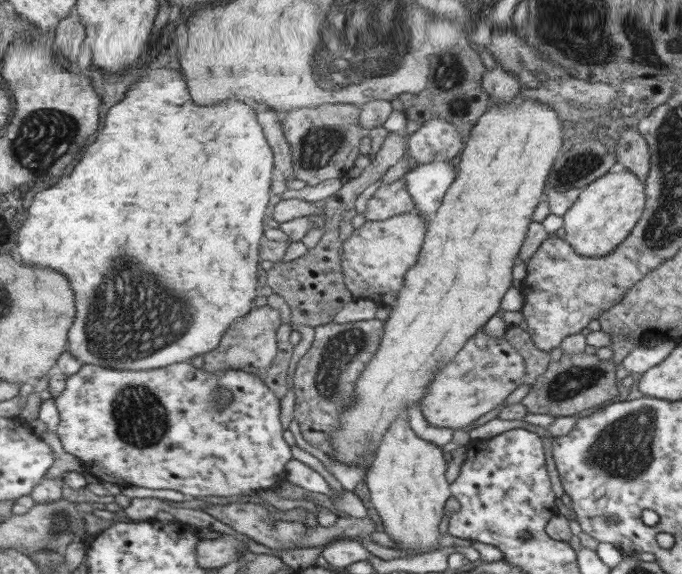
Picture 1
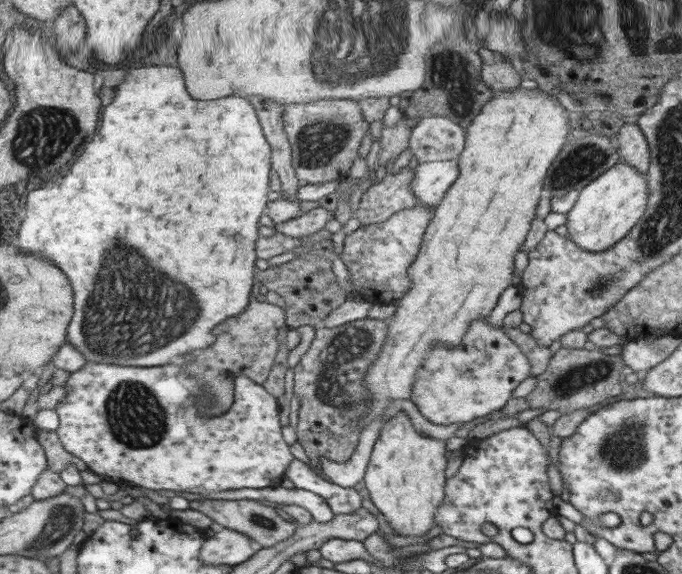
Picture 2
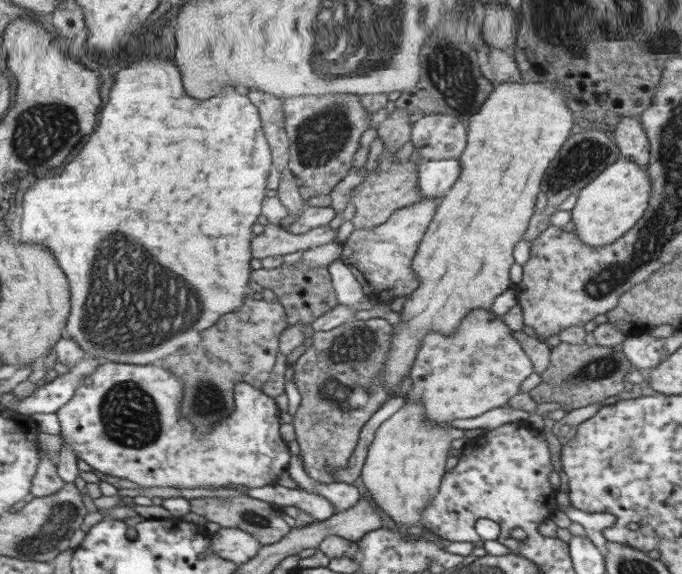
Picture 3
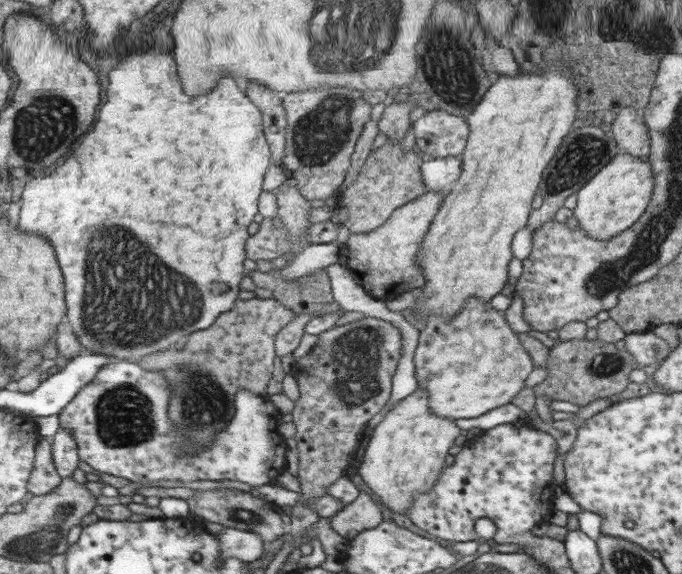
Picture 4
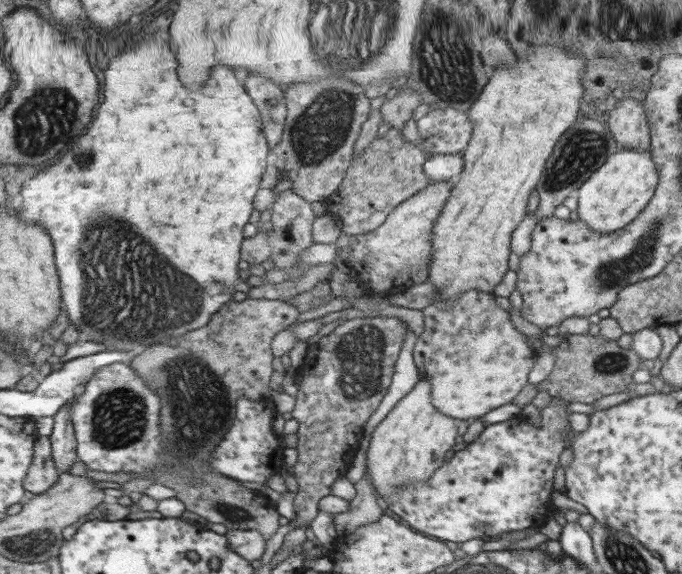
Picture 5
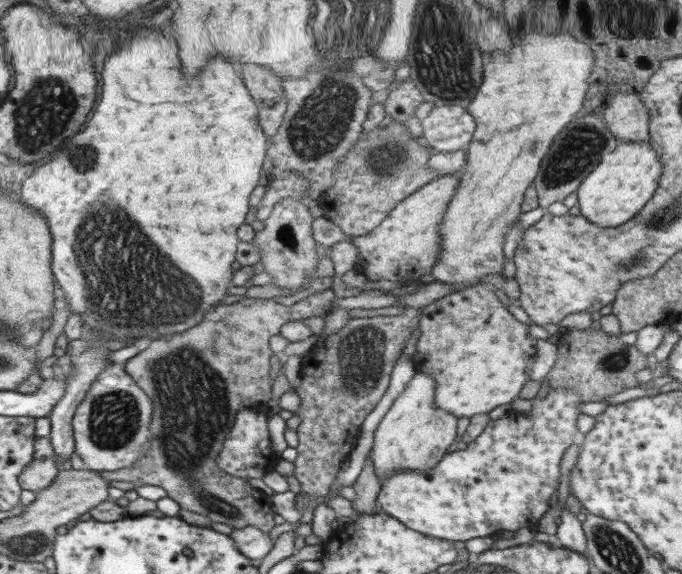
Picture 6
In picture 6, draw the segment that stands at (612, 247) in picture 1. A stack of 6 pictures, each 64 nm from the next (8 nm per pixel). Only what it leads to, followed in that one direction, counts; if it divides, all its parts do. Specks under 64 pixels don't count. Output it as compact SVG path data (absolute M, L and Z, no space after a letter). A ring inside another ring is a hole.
M619 139L614 151L603 154L600 163L577 188L580 213L597 226L615 228L629 223L654 196L662 176L664 163L650 141Z

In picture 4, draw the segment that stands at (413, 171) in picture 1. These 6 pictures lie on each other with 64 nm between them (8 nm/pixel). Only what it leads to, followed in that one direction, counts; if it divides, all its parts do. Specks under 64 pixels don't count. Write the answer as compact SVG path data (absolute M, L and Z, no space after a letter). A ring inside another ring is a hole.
M461 157L427 158L422 171L425 175L426 190L448 191L461 175Z

